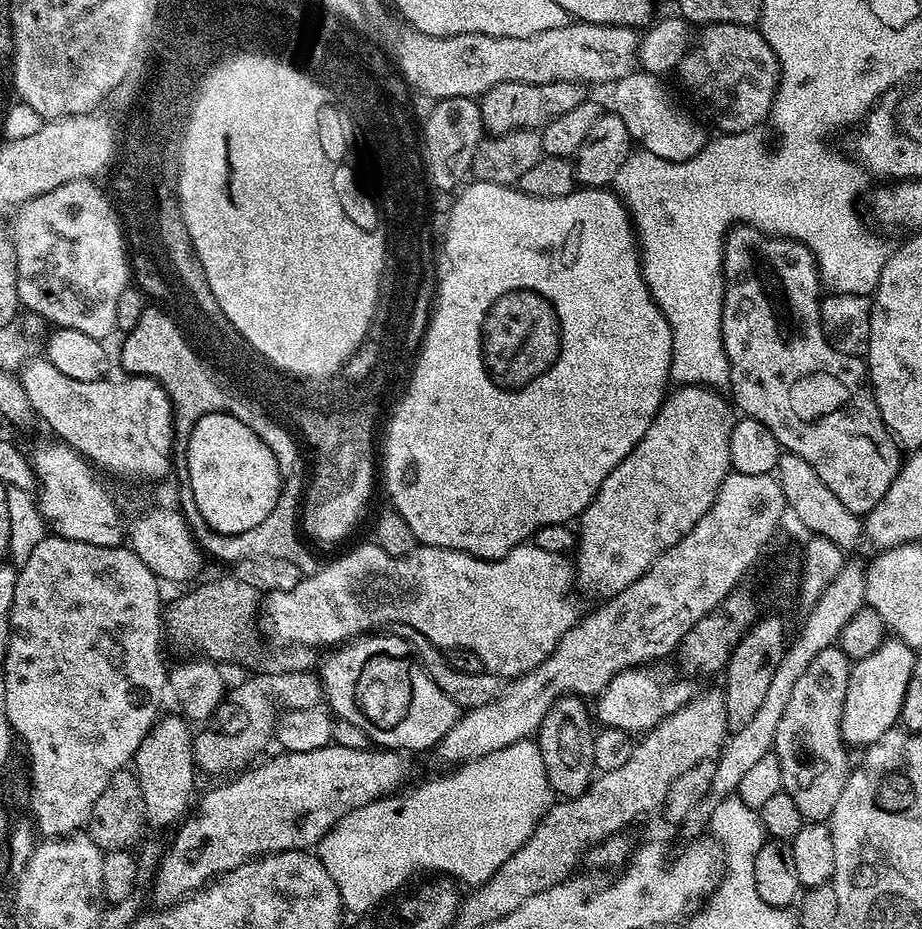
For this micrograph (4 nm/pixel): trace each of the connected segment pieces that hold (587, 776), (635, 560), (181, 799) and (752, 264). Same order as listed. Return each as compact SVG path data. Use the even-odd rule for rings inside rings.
M560 696L546 710L540 728L535 734L540 747L542 762L546 766L546 778L553 793L560 798L580 796L594 779L594 716L590 704L583 696Z
M686 384L669 391L664 398L664 405L654 418L654 422L650 422L650 430L646 430L646 434L642 434L642 442L638 442L638 446L634 446L634 450L630 450L630 454L626 454L626 458L622 458L622 462L618 462L618 466L614 466L614 470L610 470L610 474L606 474L606 482L602 482L598 494L594 494L594 498L586 506L584 513L578 517L580 528L578 527L578 543L574 549L574 584L579 591L581 588L586 595L597 596L597 601L603 602L616 596L622 590L626 590L626 586L638 582L638 578L642 578L642 574L646 574L646 570L650 570L652 563L663 552L670 550L682 537L690 534L690 530L694 530L698 518L702 518L702 514L706 514L706 510L710 510L722 482L732 471L730 430L734 423L734 415L732 416L734 408L725 397L724 401L720 396L723 395L717 389L706 388L703 384Z
M164 714L152 725L146 738L142 738L142 746L138 746L134 771L142 786L146 820L151 827L152 824L156 828L164 828L172 823L175 825L185 815L188 803L189 806L193 803L192 787L196 784L196 776L198 777L193 756L193 739L194 732L188 729L188 724L182 717Z
M750 224L735 225L724 237L724 301L722 302L722 342L726 350L728 359L728 388L732 396L730 400L737 409L741 408L744 416L754 418L762 422L778 438L781 449L784 452L792 452L798 458L806 458L810 466L814 466L814 471L818 473L818 478L834 490L834 495L840 499L842 506L850 510L854 515L863 517L890 490L890 482L900 472L902 463L901 445L897 444L892 438L888 427L882 422L880 411L876 405L876 395L872 393L871 387L866 383L866 364L861 357L842 354L830 346L830 342L824 337L822 322L820 321L820 302L822 296L822 281L816 266L814 254L796 240L790 240L786 236L773 236L770 232L763 232L760 228L753 228Z

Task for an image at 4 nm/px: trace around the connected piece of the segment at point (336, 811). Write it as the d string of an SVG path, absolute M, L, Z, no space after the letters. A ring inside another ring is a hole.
M333 742L318 750L281 751L279 755L270 757L265 764L257 763L233 775L229 784L220 784L217 788L210 789L201 798L200 805L198 800L195 805L196 813L192 817L189 815L175 829L176 837L173 838L168 853L165 851L159 857L155 877L150 884L157 905L167 906L183 900L185 896L203 888L208 881L215 880L223 872L234 870L258 856L268 856L272 852L302 852L315 849L320 839L342 817L403 789L403 784L412 772L411 766L408 765L409 757L403 751L385 750L379 746L348 749Z

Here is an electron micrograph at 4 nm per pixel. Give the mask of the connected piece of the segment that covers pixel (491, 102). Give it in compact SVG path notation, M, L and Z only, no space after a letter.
M502 82L479 97L480 120L485 133L501 136L514 130L534 128L543 130L554 118L562 118L566 110L586 99L585 85L580 82L550 82L549 84L523 84L522 82Z

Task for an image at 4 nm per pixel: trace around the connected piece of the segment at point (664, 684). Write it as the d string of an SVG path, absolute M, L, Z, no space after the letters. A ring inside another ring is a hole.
M641 666L619 672L595 701L595 719L609 728L643 734L688 703L694 695L691 682L676 680L670 669L660 667L664 666Z

